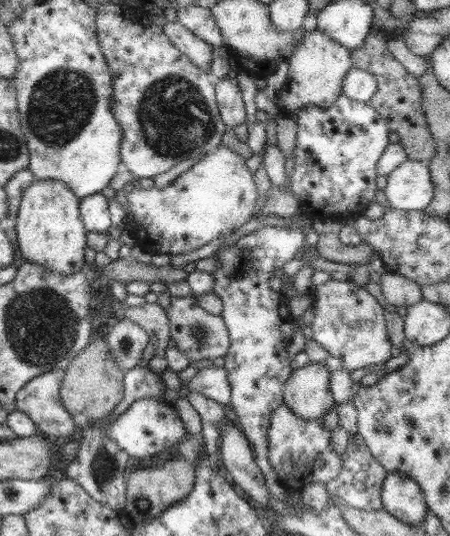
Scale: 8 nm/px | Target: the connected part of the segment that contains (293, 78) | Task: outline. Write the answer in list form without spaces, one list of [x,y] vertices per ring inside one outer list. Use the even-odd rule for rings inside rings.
[[[319,28],[305,35],[303,42],[292,52],[288,63],[287,82],[276,96],[277,108],[281,114],[291,118],[301,111],[301,107],[321,107],[329,109],[335,104],[335,99],[341,95],[342,82],[349,69],[353,67],[351,57],[353,52],[343,45],[321,33]]]

